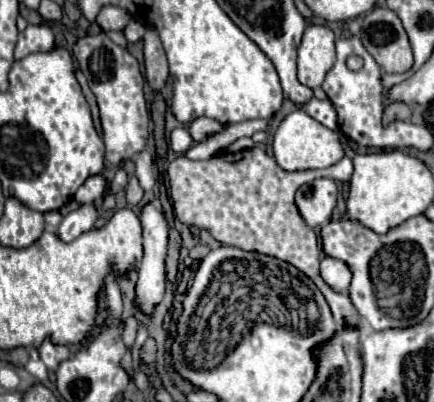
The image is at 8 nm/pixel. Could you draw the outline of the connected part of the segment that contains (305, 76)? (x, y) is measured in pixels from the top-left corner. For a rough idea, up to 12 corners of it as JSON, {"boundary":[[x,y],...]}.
{"boundary":[[309,25],[297,77],[319,87],[335,63],[335,35]]}

